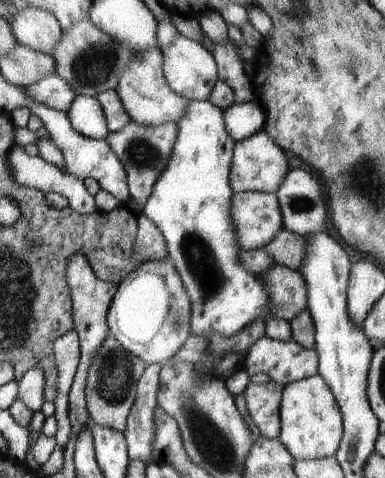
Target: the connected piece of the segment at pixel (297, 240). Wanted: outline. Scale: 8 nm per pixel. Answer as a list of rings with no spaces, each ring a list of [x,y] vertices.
[[[284,228],[263,249],[276,261],[276,264],[291,270],[299,270],[306,259],[308,239]]]

